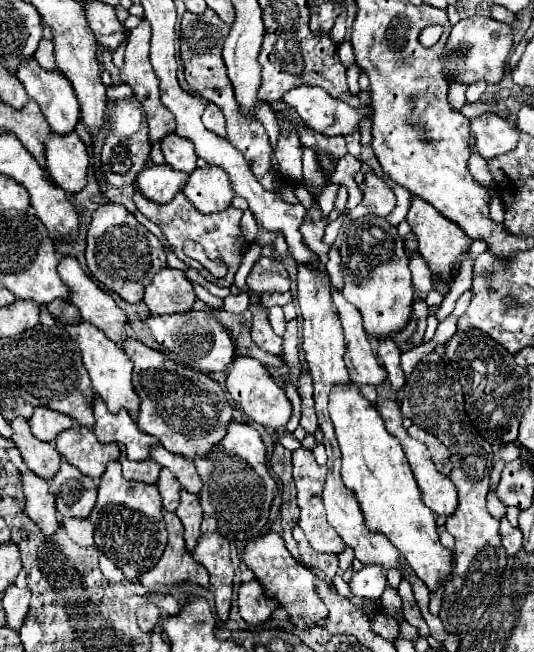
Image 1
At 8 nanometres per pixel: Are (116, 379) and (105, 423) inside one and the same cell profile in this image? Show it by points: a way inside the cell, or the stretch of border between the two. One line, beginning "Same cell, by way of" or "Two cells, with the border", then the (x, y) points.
Two cells, with the border (95, 397), (101, 398), (112, 414), (117, 414), (124, 409), (128, 411), (132, 420), (136, 421)

